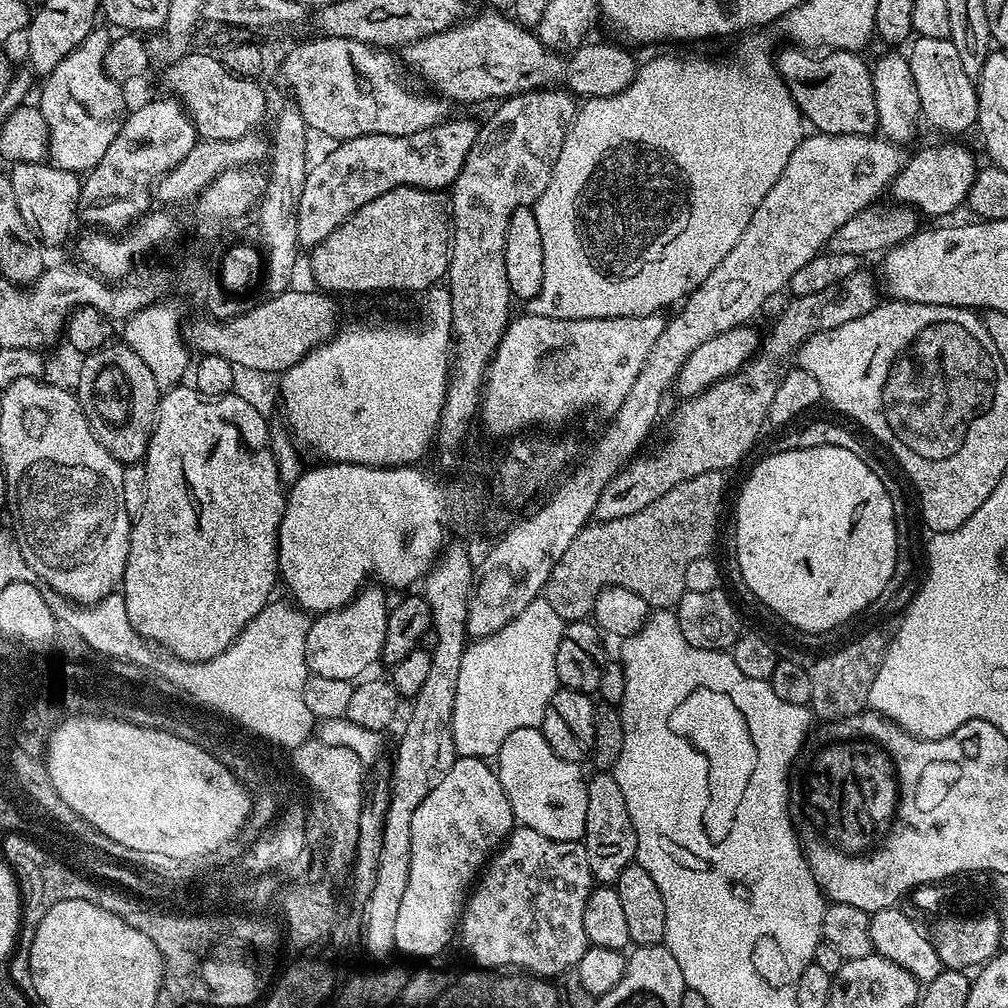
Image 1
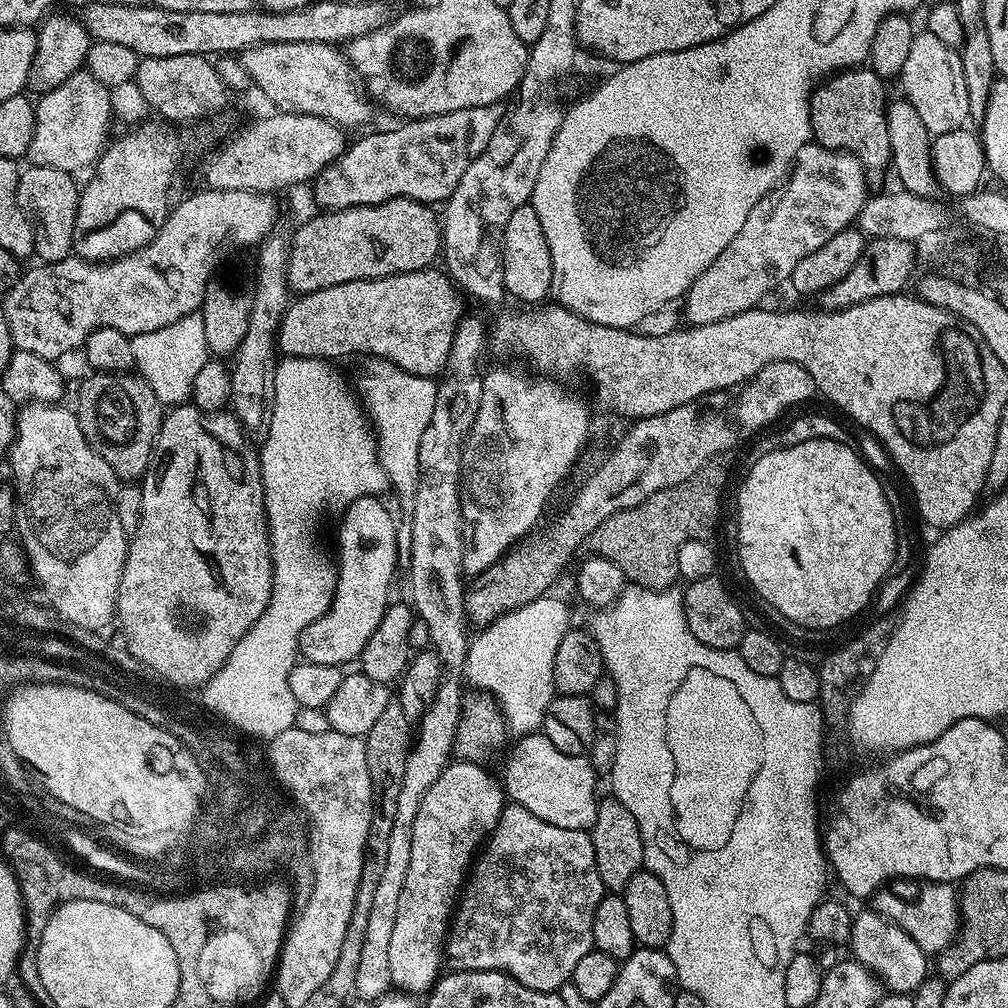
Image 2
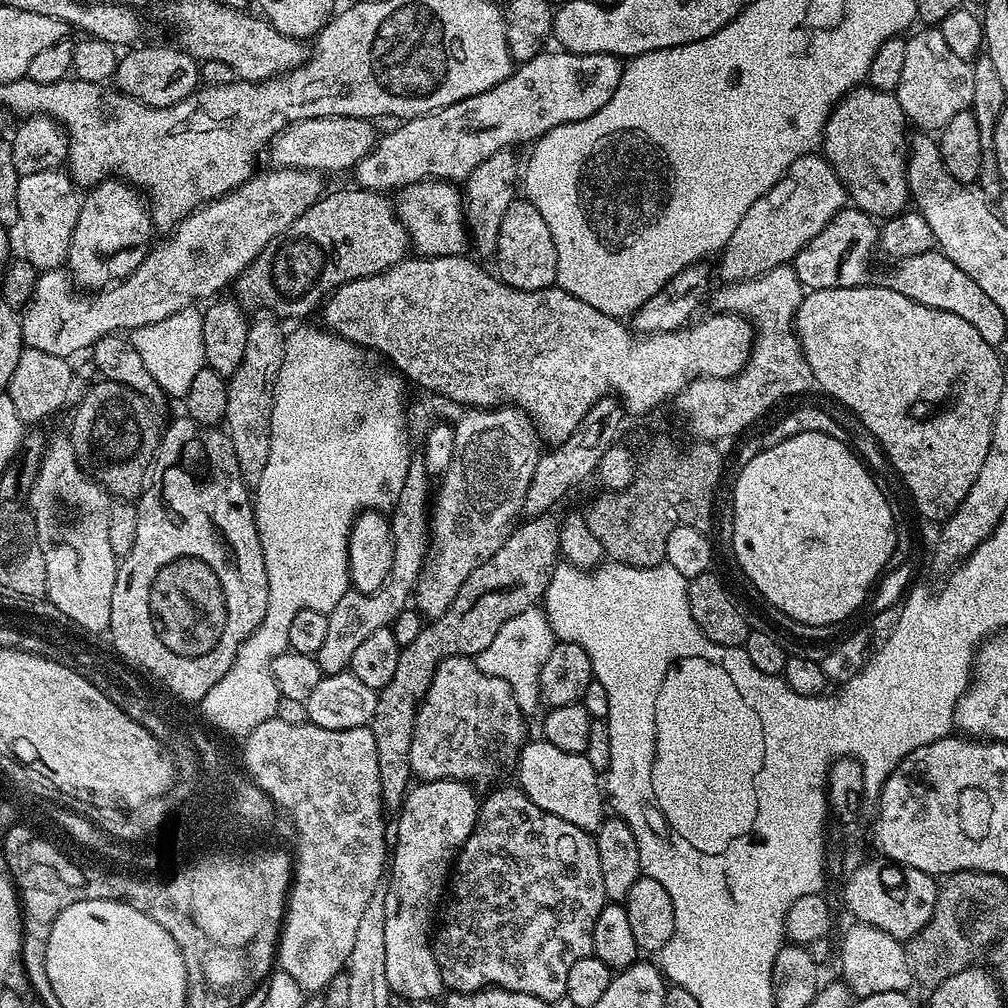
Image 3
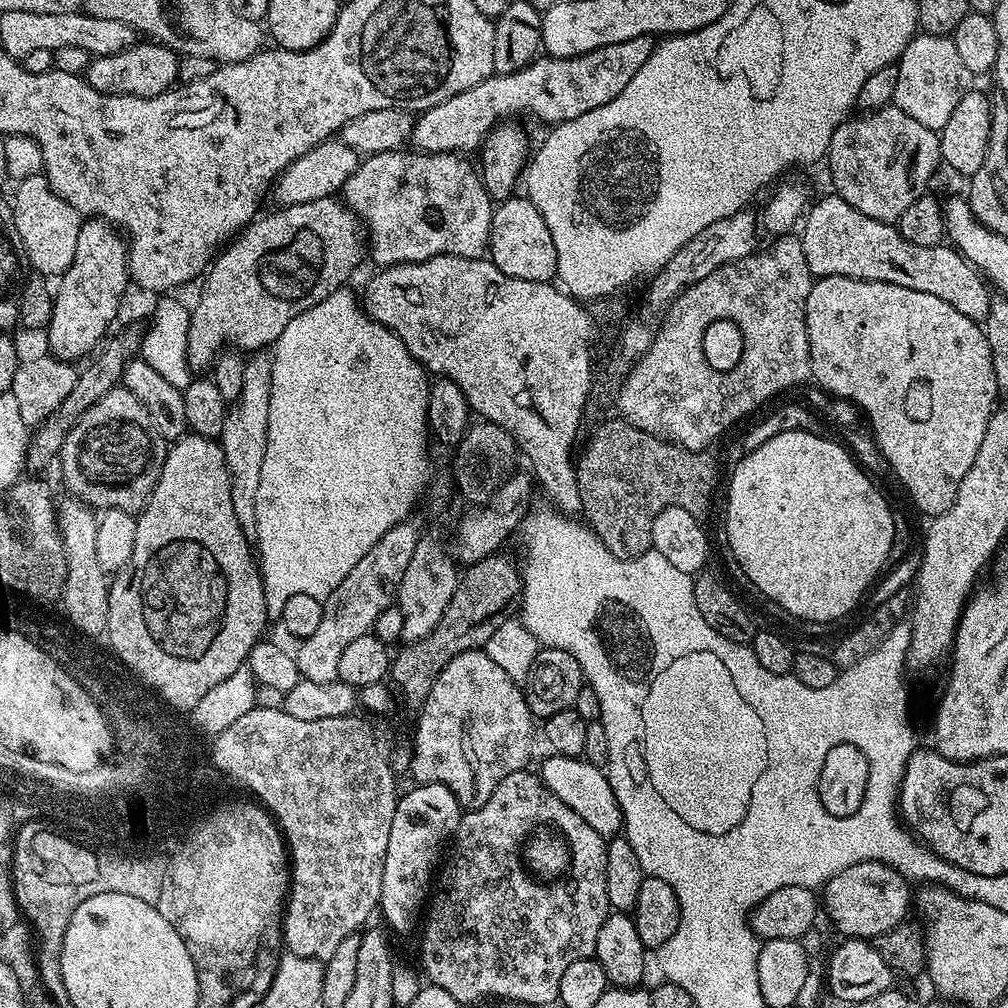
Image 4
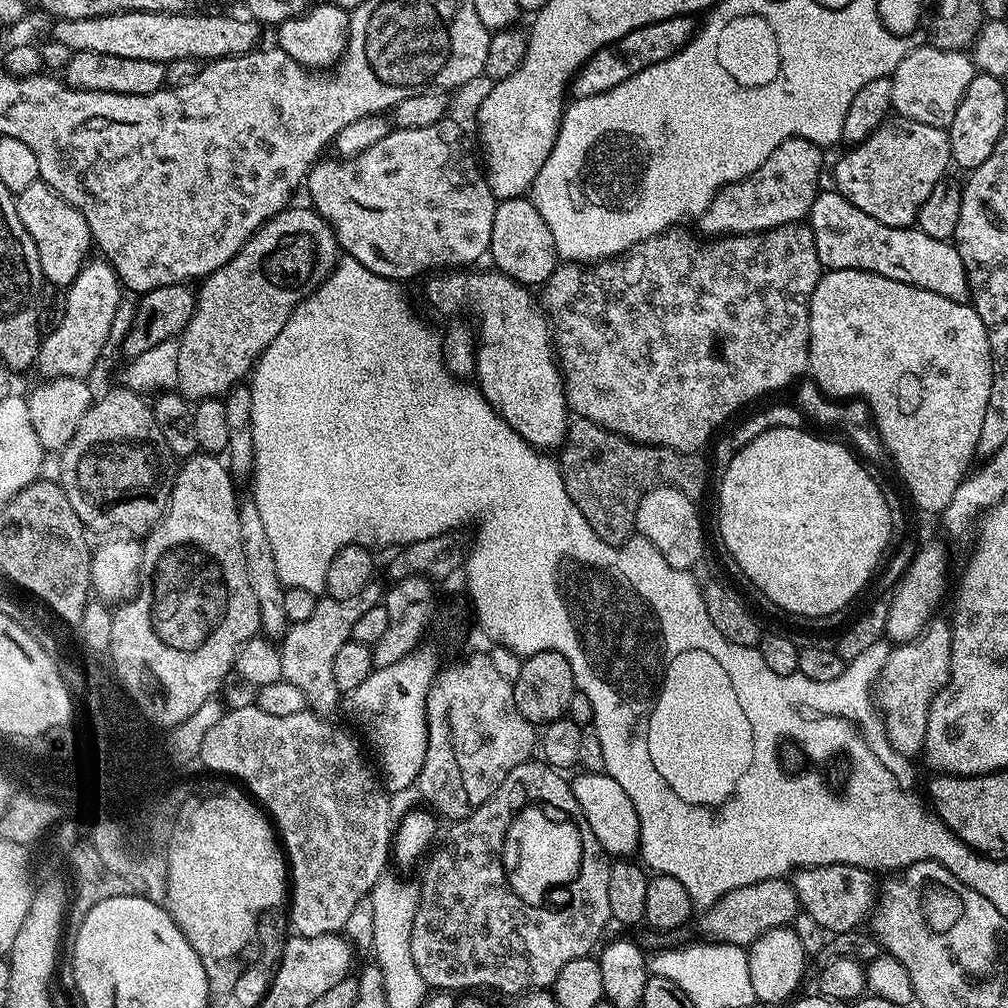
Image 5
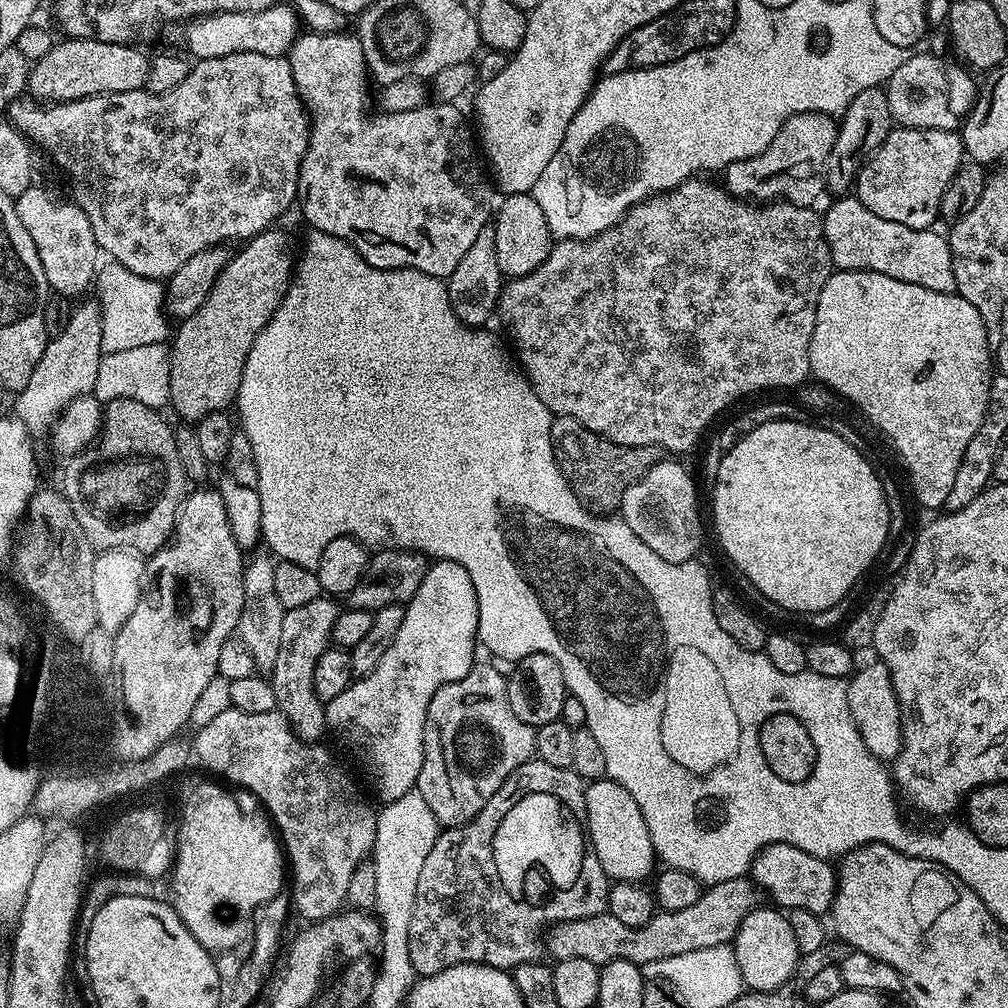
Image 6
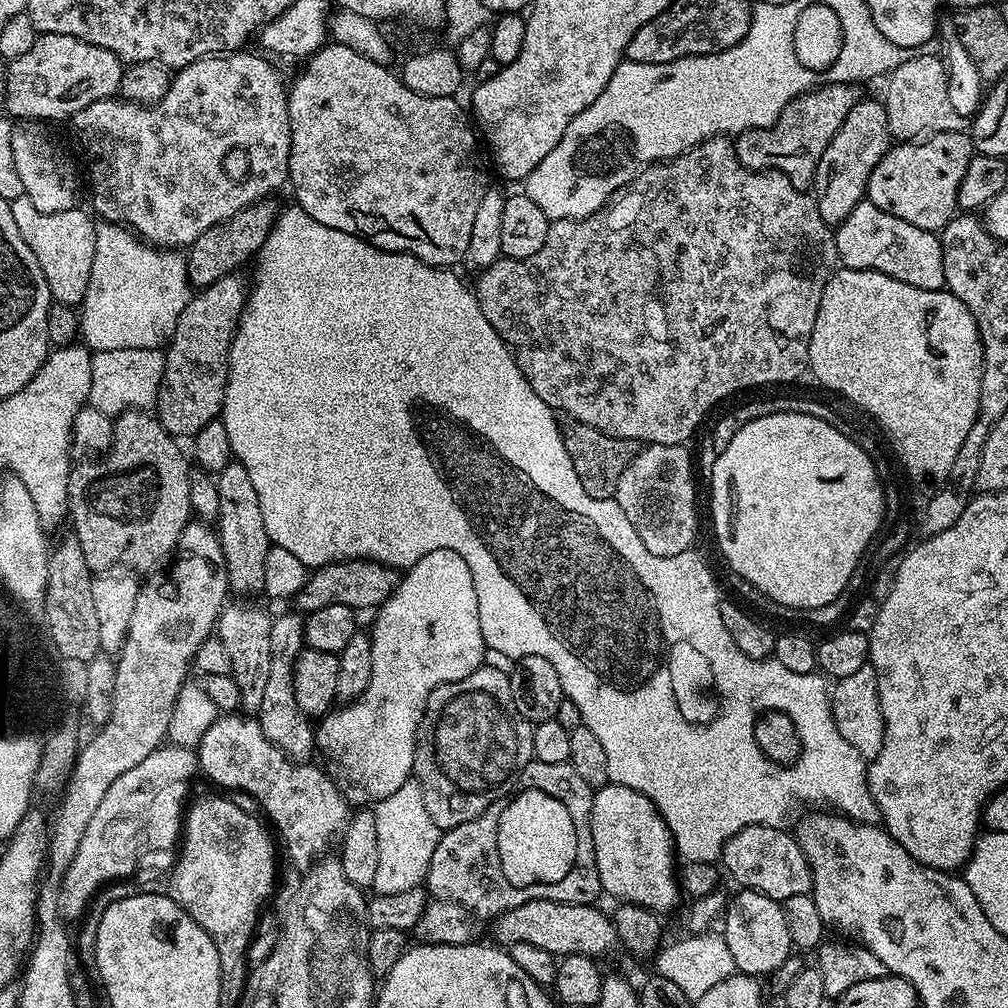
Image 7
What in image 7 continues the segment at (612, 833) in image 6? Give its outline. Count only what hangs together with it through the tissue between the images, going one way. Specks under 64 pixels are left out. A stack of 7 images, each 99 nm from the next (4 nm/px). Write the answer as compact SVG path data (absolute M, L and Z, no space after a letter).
M611 782L597 788L592 794L592 841L598 866L600 887L613 896L613 901L637 904L651 912L665 914L682 900L682 889L678 883L678 856L674 851L672 835L666 822L660 817L656 805L638 790L630 790L625 784Z

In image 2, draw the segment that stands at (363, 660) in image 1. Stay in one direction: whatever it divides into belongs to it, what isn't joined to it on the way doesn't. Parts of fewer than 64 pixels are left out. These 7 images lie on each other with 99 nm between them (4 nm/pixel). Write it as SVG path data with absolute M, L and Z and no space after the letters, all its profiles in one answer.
M363 496L343 509L340 520L340 536L344 540L356 540L356 596L337 595L328 608L327 614L310 622L300 635L299 655L309 664L322 666L345 666L359 661L362 650L374 634L378 622L382 622L382 614L388 609L390 597L388 591L392 588L392 575L396 572L396 520L392 512L383 504L380 496Z

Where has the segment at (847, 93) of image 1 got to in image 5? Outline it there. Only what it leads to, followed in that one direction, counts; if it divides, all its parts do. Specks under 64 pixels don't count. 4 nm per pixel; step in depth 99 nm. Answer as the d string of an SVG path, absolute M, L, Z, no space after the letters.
M889 118L878 130L874 130L861 144L851 145L848 153L836 164L835 191L854 202L858 210L870 214L870 218L878 218L886 226L895 228L911 228L916 224L916 216L934 186L949 175L948 168L952 164L952 151L945 129L938 126L926 126L926 122L914 122L903 118Z

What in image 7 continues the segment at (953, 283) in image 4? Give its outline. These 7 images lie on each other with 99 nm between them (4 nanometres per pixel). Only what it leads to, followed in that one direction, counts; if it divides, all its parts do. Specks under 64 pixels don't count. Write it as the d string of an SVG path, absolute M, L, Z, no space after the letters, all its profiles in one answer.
M866 198L861 200L858 206L854 206L854 210L850 210L850 214L838 225L835 233L836 254L843 267L881 272L890 278L898 278L898 282L906 282L908 286L918 286L918 290L944 288L942 246L937 233L927 232L918 226L910 226L910 222L902 222L902 218L894 218L894 214L886 214L886 210L878 210L878 206L874 206Z

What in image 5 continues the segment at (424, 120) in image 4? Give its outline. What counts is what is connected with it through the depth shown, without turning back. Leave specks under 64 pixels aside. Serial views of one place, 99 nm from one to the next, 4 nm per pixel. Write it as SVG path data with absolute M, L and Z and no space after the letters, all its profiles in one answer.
M675 16L662 22L654 22L650 26L638 26L638 30L630 30L622 34L614 42L602 46L584 65L576 71L576 77L570 85L570 92L575 99L590 98L594 94L606 94L606 90L614 90L614 86L622 86L626 78L634 78L646 66L654 66L658 62L666 62L676 52L680 52L691 42L698 24L692 16Z

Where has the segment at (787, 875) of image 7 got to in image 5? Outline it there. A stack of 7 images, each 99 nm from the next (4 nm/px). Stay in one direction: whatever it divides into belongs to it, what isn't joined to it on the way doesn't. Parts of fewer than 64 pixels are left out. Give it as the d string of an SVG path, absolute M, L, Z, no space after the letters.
M831 864L830 866L818 866L817 868L801 868L795 873L794 883L796 893L798 894L798 902L801 909L810 914L810 918L814 918L822 925L827 932L835 934L837 932L855 932L861 927L860 924L869 919L870 913L877 907L878 880L876 880L871 871L866 868L859 868L853 864Z

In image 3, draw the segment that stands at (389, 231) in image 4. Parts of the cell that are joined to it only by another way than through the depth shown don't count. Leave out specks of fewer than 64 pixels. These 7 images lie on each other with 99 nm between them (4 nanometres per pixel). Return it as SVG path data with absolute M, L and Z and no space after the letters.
M423 180L407 184L394 196L396 217L408 232L408 239L413 249L417 248L420 256L462 256L469 251L470 233L464 210L464 197L461 189L450 180Z

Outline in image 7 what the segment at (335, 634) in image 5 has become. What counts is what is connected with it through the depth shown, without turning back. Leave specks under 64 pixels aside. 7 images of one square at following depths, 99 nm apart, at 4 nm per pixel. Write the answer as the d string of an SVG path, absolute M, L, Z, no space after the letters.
M295 611L292 612L286 613L285 616L276 616L272 621L270 678L267 679L266 691L263 692L258 719L262 726L262 734L266 734L266 738L280 748L288 759L308 762L313 759L312 752L314 756L316 733L313 721L304 715L304 711L300 709L294 698L294 682L292 681L296 660L306 647L304 640L305 617Z

